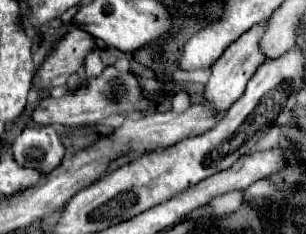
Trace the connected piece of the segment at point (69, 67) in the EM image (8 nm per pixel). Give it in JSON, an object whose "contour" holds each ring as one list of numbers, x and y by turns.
{"contour":[[73,27,39,67,41,89,67,85,67,79,85,65,85,57,95,47,95,39,87,31]]}

